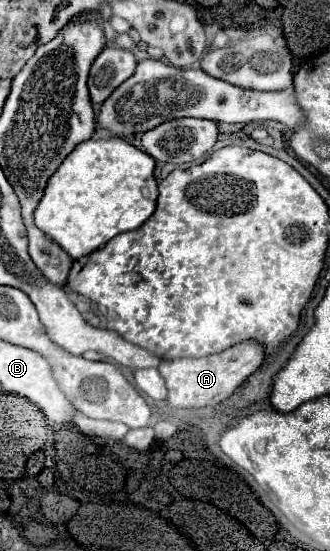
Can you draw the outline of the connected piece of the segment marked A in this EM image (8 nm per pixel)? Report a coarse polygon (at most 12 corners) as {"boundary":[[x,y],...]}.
{"boundary":[[239,342],[205,358],[161,362],[171,408],[215,406],[265,350]]}

